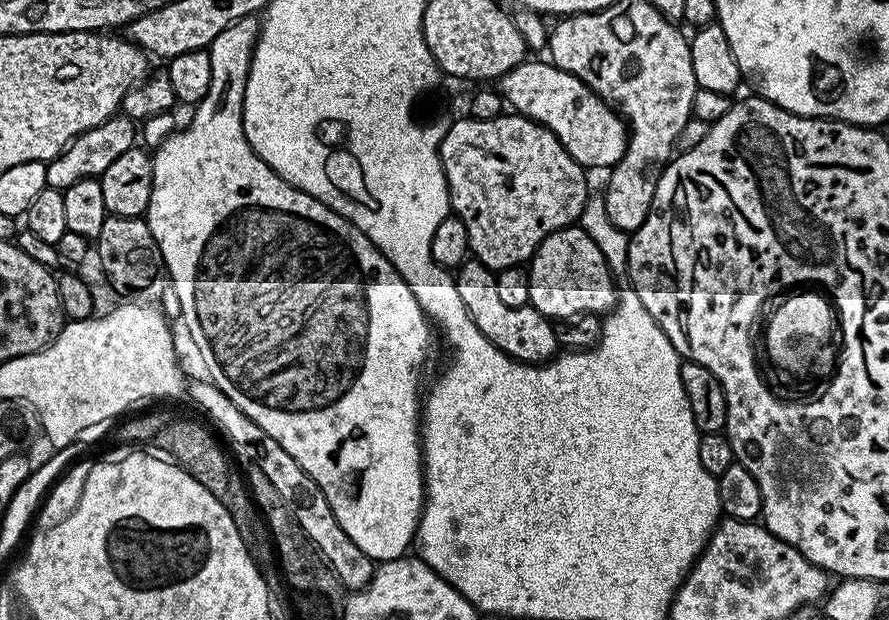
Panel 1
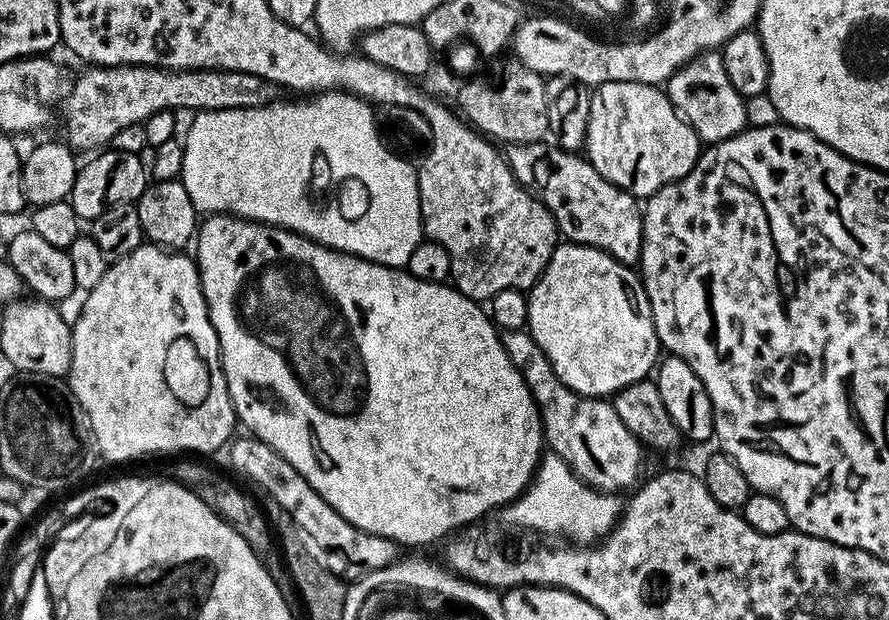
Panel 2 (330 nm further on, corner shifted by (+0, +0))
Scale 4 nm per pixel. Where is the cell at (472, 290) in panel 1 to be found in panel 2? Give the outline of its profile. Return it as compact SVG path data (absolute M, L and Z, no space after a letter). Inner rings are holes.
M522 328L500 332L500 341L534 398L547 447L571 466L573 474L583 484L589 484L596 491L620 494L623 488L631 489L641 479L642 445L626 430L612 403L595 396L579 396L562 383L531 332Z

